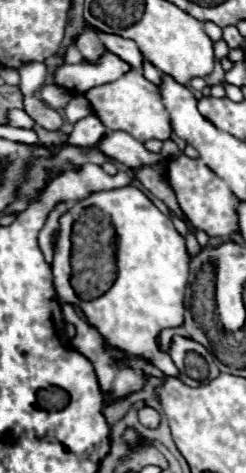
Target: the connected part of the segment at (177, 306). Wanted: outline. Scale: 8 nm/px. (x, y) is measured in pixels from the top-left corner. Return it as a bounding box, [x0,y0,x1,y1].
[52,186,188,378]

